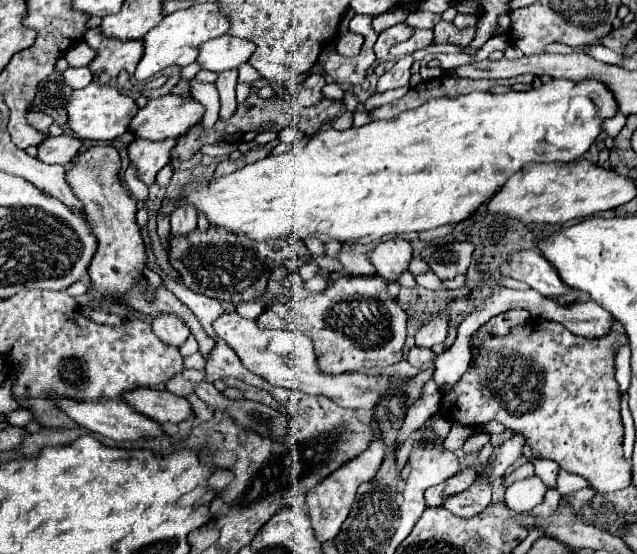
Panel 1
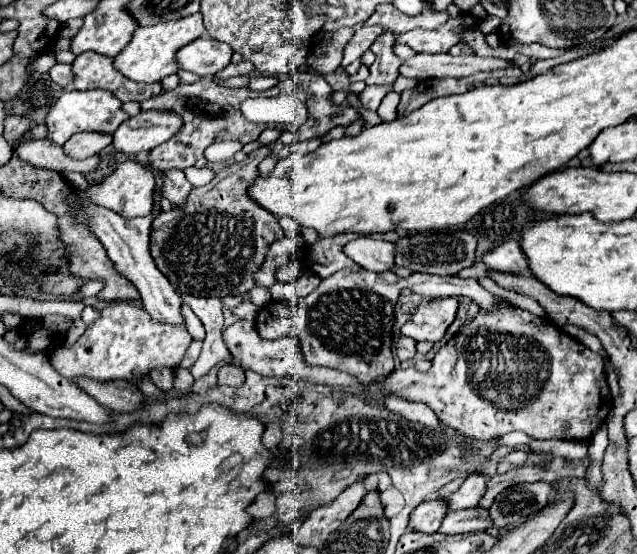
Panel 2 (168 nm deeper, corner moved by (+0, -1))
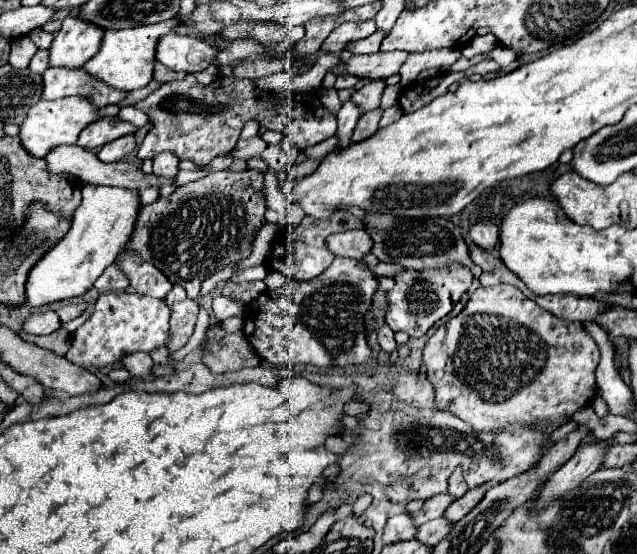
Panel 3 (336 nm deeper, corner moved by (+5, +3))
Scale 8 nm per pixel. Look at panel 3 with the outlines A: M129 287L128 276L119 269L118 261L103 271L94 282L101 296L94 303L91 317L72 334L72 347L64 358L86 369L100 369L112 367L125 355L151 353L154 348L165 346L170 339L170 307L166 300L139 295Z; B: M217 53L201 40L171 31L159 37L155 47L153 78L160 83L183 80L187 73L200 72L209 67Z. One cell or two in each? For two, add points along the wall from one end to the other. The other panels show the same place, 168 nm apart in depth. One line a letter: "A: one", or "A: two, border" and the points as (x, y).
A: two, border (128, 290), (105, 291), (101, 293)
B: two, border (156, 61), (170, 69), (181, 70), (186, 73)

